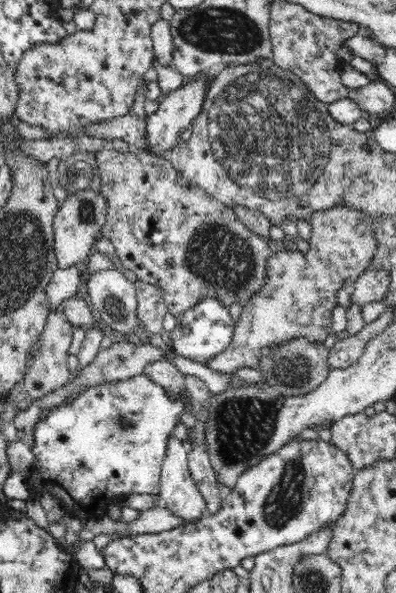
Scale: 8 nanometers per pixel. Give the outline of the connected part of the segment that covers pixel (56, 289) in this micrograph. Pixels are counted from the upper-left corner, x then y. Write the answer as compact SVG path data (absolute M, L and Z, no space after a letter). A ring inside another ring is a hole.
M77 266L65 270L57 268L50 284L44 289L50 304L59 308L61 300L83 293L84 278L84 270Z

